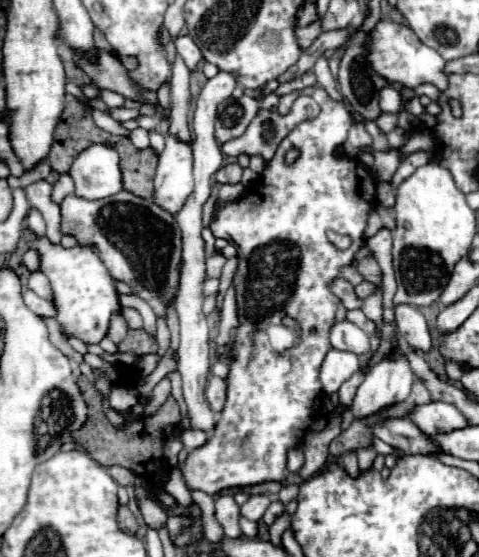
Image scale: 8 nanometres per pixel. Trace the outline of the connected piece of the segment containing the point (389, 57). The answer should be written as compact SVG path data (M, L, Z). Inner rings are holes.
M381 20L377 28L371 32L371 50L369 50L369 62L377 74L387 78L389 82L401 82L407 88L419 86L421 82L429 82L437 86L439 90L445 90L449 86L449 76L445 74L445 60L429 46L425 46L411 28L401 26L397 22Z

